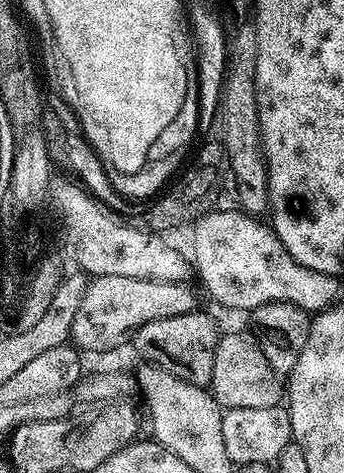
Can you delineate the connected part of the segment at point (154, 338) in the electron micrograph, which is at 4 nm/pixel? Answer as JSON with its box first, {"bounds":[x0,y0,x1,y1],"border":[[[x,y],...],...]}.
{"bounds":[132,312,220,387],"border":[[[195,312],[184,316],[168,316],[164,320],[152,320],[144,324],[132,336],[132,346],[138,349],[142,362],[153,362],[154,365],[172,372],[172,376],[180,376],[180,380],[188,380],[188,384],[209,387],[212,380],[212,360],[216,352],[216,344],[220,337],[220,329],[206,314]]]}

